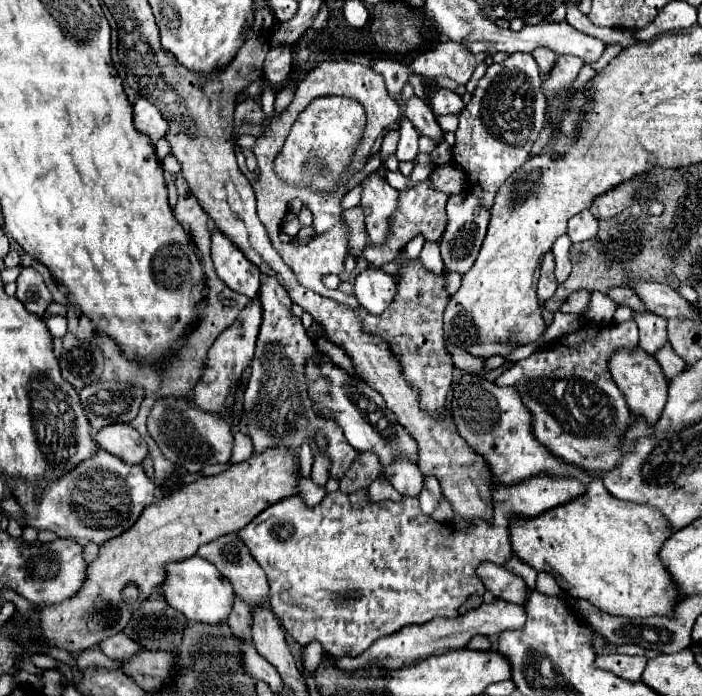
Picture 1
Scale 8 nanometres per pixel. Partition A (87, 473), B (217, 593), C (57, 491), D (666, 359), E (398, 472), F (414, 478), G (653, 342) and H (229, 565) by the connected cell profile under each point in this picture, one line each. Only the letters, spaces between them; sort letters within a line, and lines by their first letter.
A C
B
D
E F
G
H

